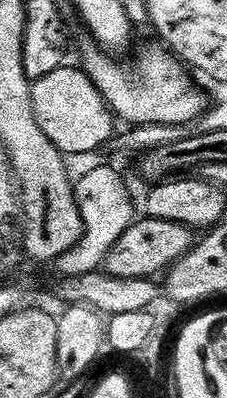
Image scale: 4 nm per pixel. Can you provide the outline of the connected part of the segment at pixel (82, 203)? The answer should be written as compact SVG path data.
M95 166L74 181L76 204L84 224L83 236L53 261L58 277L72 278L98 269L121 232L133 221L135 212L126 182L111 166Z

